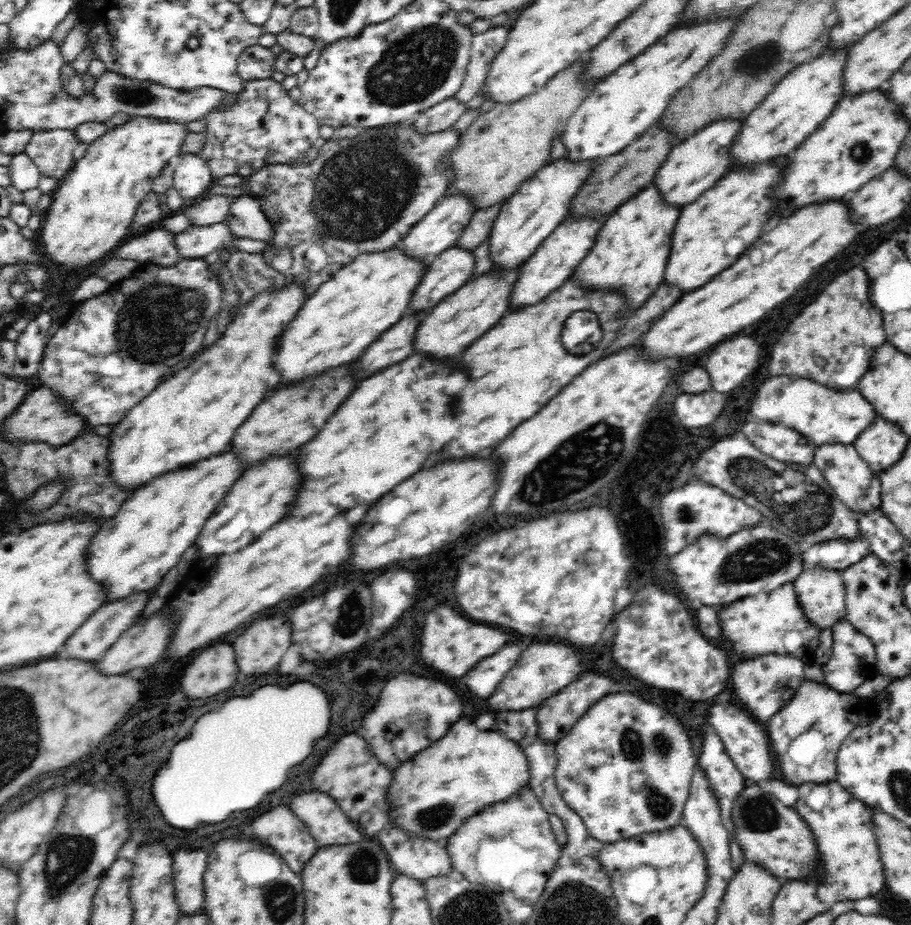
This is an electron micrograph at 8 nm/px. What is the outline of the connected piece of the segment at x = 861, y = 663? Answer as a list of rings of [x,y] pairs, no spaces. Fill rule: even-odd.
[[[841,619],[833,627],[834,645],[830,658],[821,665],[806,655],[804,668],[806,679],[815,682],[825,682],[832,689],[840,693],[853,693],[866,680],[870,680],[877,670],[876,648],[868,636],[857,632],[850,623]]]

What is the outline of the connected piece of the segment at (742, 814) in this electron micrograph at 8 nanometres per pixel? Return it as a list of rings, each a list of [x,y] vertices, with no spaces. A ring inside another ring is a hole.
[[[759,784],[745,787],[732,810],[736,837],[744,849],[746,859],[761,863],[770,873],[785,880],[821,882],[825,877],[822,870],[822,851],[810,825],[794,807],[786,806]]]

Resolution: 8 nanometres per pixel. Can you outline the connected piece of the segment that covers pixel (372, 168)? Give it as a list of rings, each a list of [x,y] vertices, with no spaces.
[[[416,116],[407,118],[405,121],[400,121],[397,123],[391,123],[370,127],[360,131],[358,136],[350,139],[342,138],[332,138],[325,142],[318,154],[318,158],[308,165],[296,165],[290,166],[287,164],[276,164],[266,167],[263,170],[256,171],[254,175],[250,176],[248,180],[246,178],[241,178],[240,176],[231,175],[218,178],[216,180],[217,184],[220,186],[242,186],[245,184],[247,186],[245,194],[255,198],[257,202],[265,210],[270,221],[274,223],[274,229],[276,229],[276,238],[274,242],[270,244],[272,252],[276,252],[278,248],[290,248],[292,252],[292,266],[289,271],[289,277],[298,280],[298,282],[306,283],[306,291],[308,294],[314,294],[315,290],[324,282],[334,275],[337,274],[338,270],[344,268],[349,262],[352,262],[359,254],[374,252],[374,250],[386,250],[399,244],[410,232],[414,226],[418,224],[430,213],[439,201],[444,197],[455,195],[456,187],[454,187],[454,182],[457,182],[457,174],[454,173],[454,165],[450,163],[450,154],[452,150],[456,150],[459,147],[463,132],[456,130],[456,128],[448,127],[446,130],[440,130],[440,132],[419,132],[418,127],[416,127]]]

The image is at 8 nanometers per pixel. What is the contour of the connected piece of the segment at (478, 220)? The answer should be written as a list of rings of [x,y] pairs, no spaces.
[[[504,202],[485,209],[478,209],[478,212],[472,216],[470,224],[466,226],[466,230],[464,230],[464,234],[462,234],[456,246],[464,247],[466,250],[474,250],[489,238],[503,204]]]

